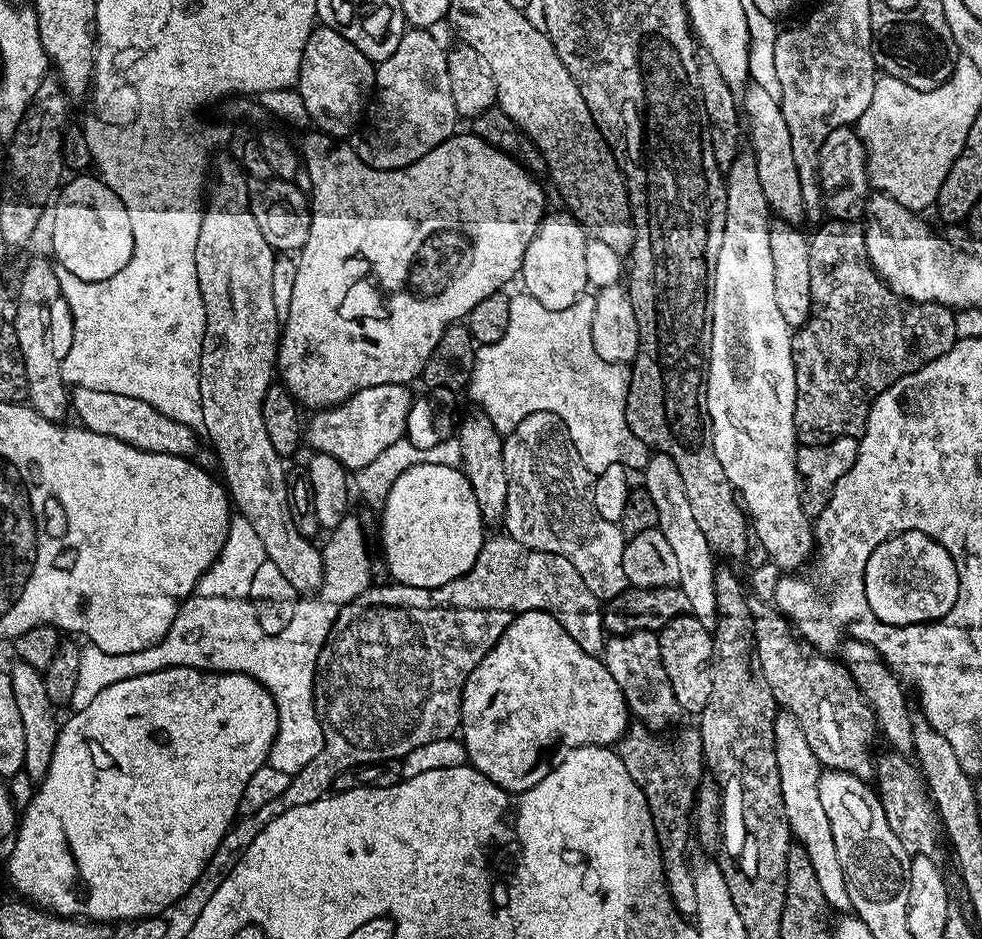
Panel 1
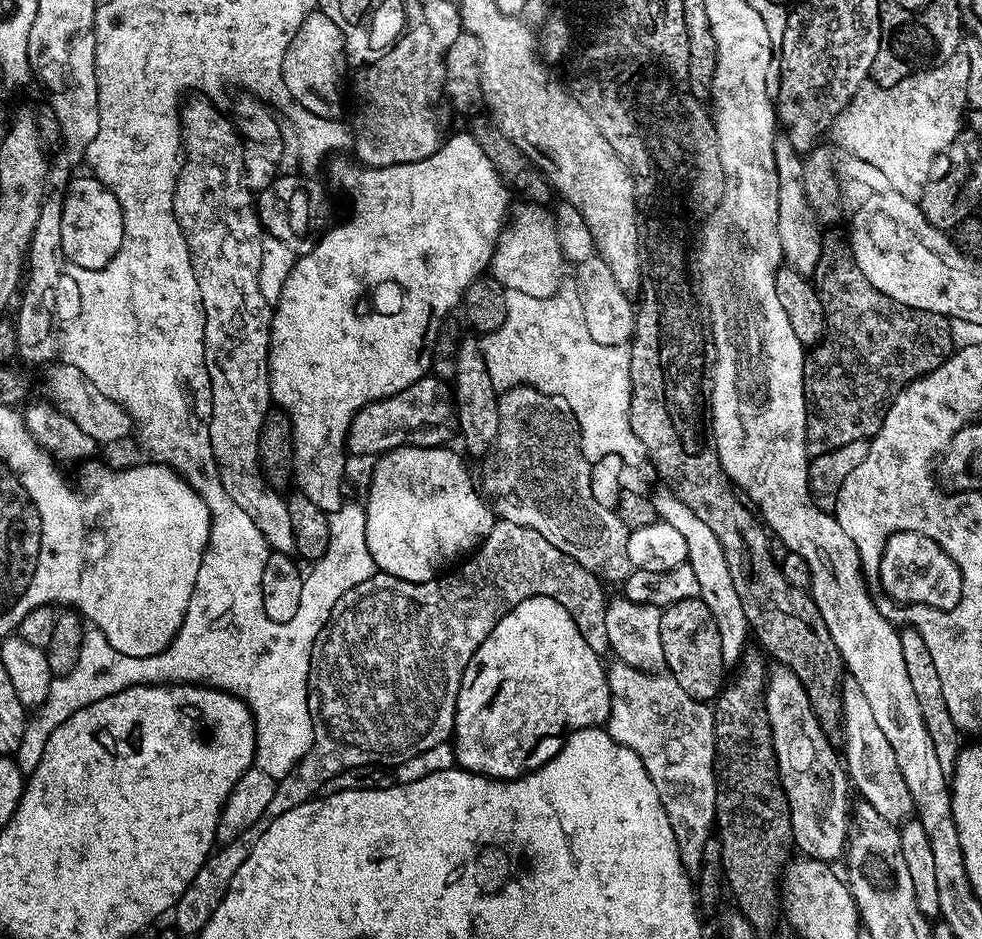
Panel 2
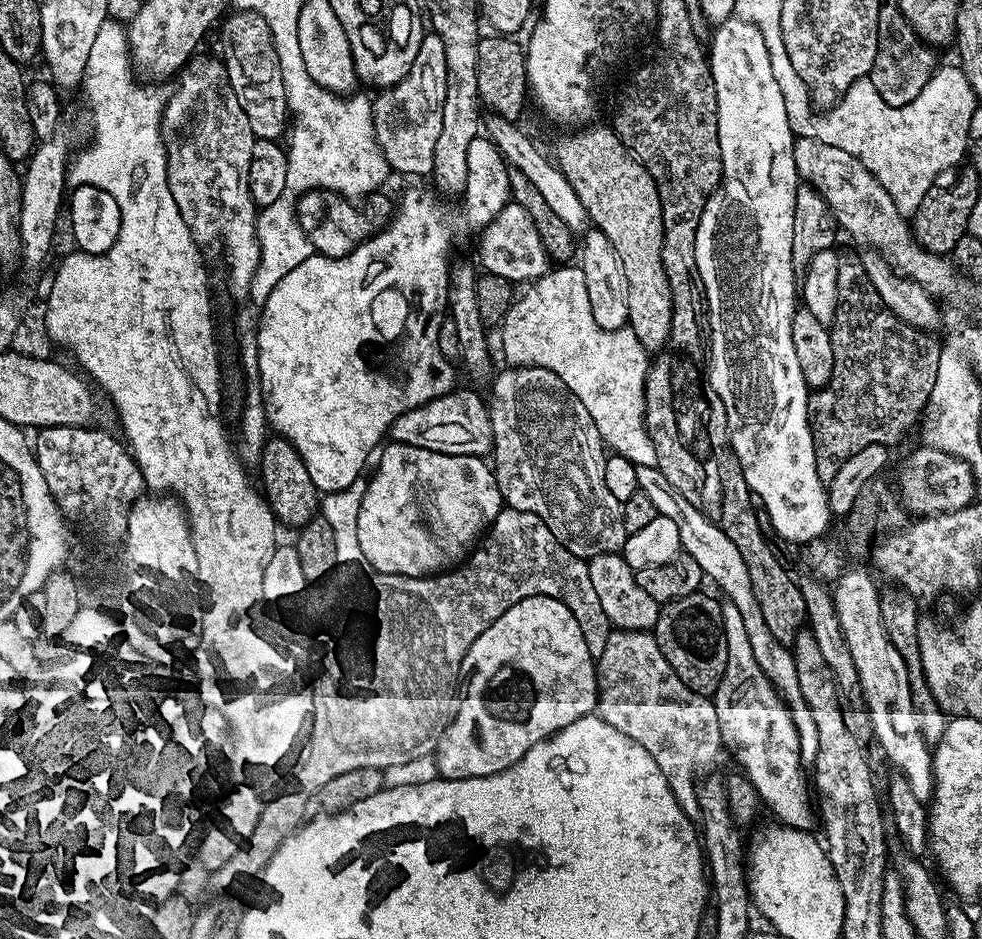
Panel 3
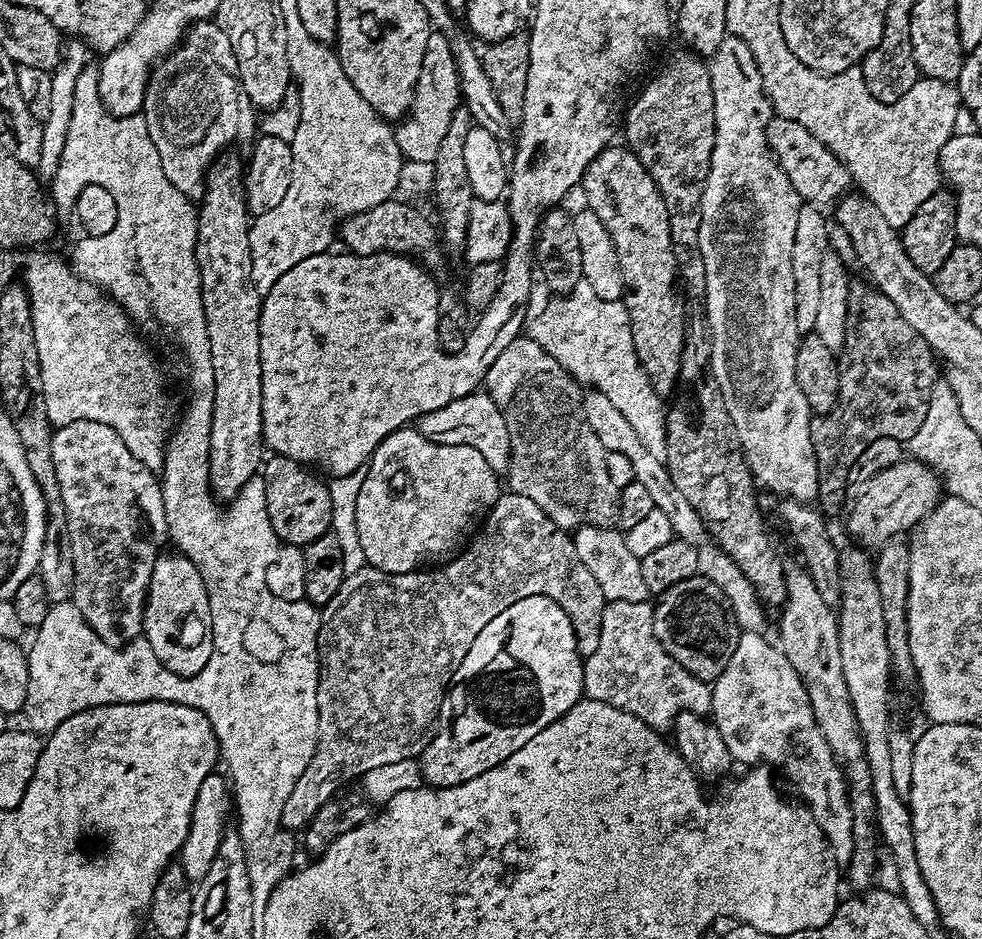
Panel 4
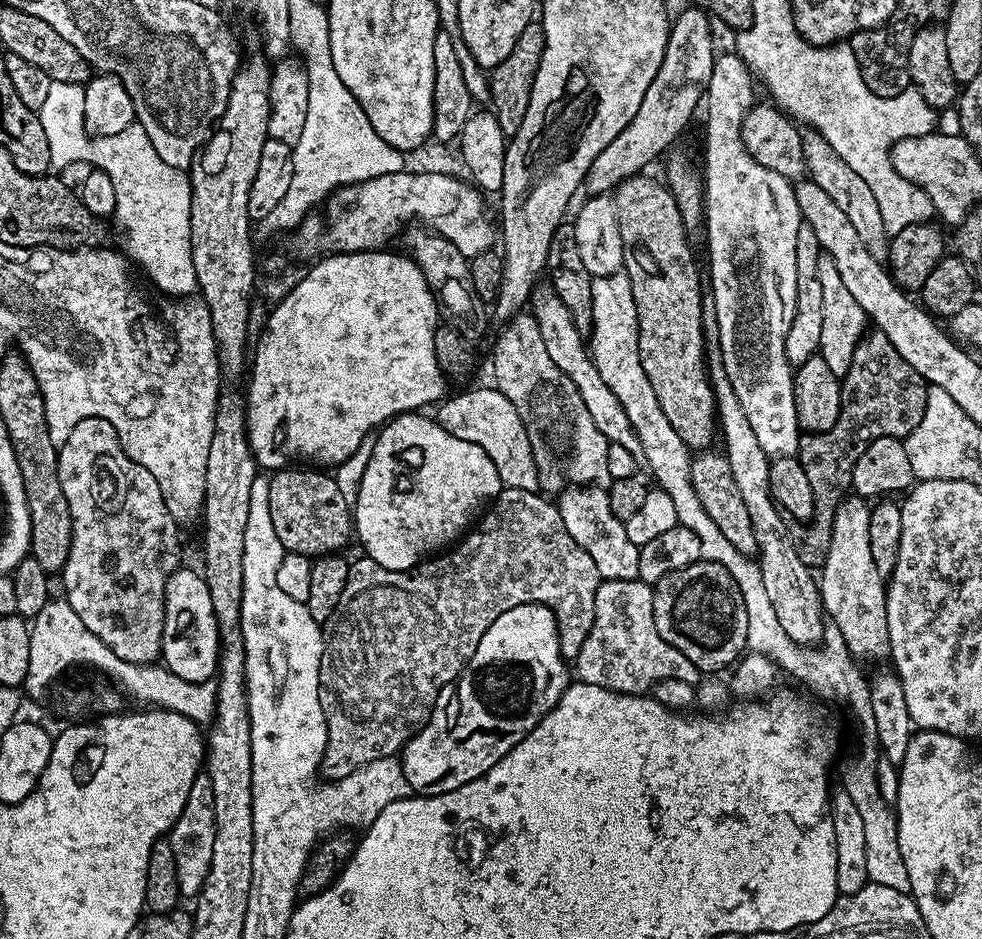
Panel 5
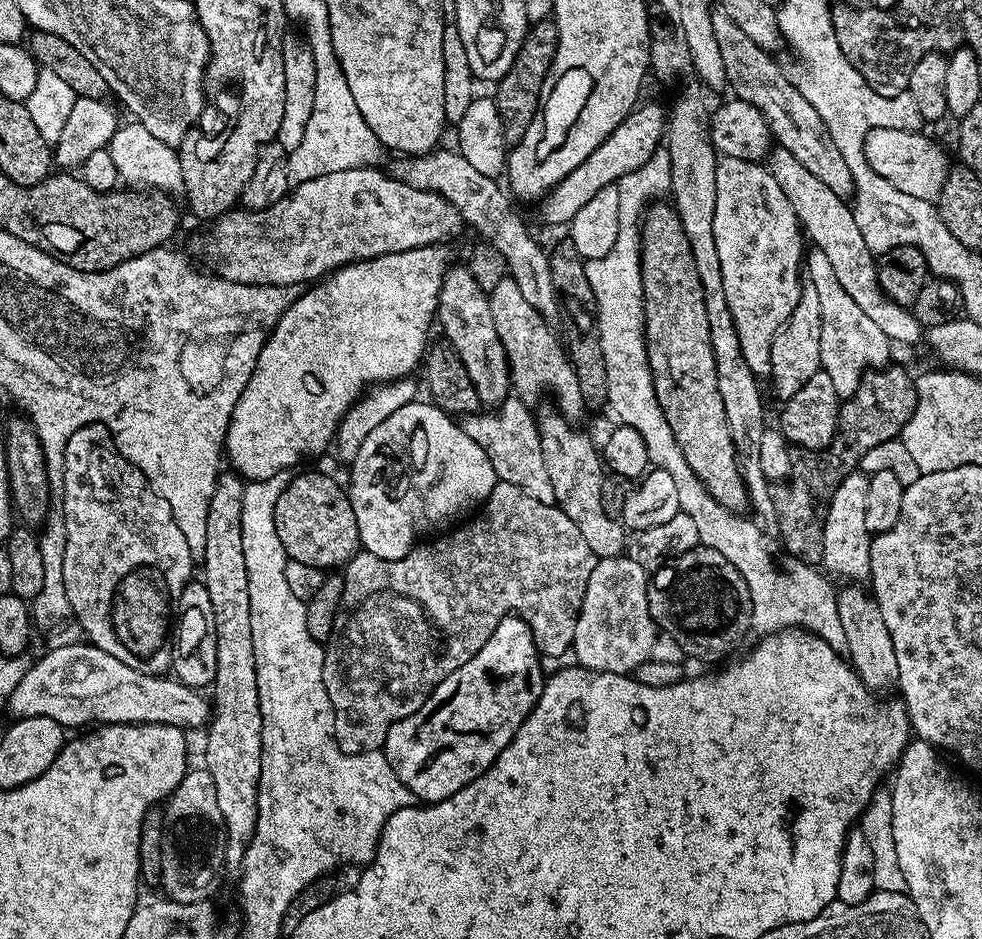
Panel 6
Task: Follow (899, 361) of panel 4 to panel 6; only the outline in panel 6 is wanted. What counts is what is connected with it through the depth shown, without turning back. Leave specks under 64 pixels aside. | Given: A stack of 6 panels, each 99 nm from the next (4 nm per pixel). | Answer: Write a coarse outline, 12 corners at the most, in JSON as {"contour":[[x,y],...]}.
{"contour":[[864,373],[827,448],[796,448],[770,491],[793,561],[819,565],[830,498],[866,450],[895,440],[916,382]]}

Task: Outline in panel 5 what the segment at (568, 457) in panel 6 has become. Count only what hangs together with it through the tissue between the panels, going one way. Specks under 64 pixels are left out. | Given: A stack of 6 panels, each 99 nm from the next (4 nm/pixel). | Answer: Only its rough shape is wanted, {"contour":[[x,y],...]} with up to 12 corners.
{"contour":[[603,487],[559,493],[559,520],[601,581],[637,579],[640,545]]}

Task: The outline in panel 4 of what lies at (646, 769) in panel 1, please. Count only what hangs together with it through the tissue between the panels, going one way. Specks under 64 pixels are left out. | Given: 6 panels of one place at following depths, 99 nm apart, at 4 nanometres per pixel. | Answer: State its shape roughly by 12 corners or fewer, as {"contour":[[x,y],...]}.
{"contour":[[607,601],[584,696],[657,730],[712,689],[658,642],[653,605]]}

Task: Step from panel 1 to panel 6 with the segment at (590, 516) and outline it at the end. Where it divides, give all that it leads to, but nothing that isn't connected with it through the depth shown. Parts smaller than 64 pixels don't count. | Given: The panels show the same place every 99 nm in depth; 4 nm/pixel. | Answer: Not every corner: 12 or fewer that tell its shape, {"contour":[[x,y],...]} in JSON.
{"contour":[[505,278],[488,297],[515,395],[586,405],[549,321]]}

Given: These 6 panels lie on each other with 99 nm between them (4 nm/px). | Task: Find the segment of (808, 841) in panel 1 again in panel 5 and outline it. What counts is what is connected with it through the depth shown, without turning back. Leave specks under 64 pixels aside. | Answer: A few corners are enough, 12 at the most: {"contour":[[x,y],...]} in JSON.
{"contour":[[537,283],[530,315],[554,366],[574,382],[594,426],[645,450],[606,386],[585,337],[551,283]]}

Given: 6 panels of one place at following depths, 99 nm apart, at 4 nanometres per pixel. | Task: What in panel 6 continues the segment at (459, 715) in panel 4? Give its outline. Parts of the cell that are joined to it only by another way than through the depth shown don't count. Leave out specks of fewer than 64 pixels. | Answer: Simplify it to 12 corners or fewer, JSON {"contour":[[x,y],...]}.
{"contour":[[528,623],[486,646],[383,754],[417,801],[458,794],[544,689]]}

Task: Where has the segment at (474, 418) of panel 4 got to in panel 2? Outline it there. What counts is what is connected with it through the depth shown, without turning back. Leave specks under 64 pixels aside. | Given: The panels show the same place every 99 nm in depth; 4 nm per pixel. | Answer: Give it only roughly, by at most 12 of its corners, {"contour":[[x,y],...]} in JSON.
{"contour":[[429,374],[360,411],[347,447],[365,457],[438,448],[454,396]]}

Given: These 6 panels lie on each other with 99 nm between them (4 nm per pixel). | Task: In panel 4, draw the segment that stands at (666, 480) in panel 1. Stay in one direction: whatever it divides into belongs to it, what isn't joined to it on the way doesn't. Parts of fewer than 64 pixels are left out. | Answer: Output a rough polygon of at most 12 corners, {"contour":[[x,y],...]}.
{"contour":[[741,631],[711,685],[737,765],[784,771],[854,854],[842,766],[779,647]]}

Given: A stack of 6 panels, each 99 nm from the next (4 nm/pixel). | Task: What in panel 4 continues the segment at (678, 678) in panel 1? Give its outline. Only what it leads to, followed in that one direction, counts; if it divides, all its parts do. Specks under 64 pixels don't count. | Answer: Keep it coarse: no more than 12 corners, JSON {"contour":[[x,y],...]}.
{"contour":[[697,574],[659,593],[654,634],[678,666],[716,681],[742,631]]}

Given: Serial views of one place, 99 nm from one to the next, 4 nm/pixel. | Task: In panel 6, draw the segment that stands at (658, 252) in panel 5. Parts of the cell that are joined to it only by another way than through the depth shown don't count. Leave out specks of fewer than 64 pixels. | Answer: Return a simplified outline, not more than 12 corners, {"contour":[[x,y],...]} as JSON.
{"contour":[[671,203],[642,217],[658,406],[708,493],[750,508],[702,278]]}

